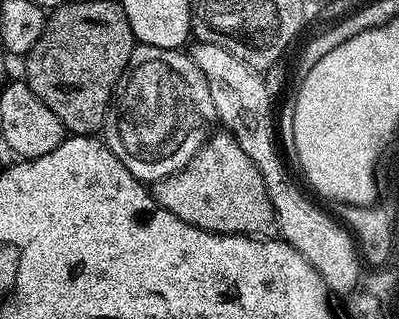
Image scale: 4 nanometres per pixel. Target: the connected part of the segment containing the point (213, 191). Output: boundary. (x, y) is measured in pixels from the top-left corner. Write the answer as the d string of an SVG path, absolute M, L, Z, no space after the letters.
M224 130L210 137L204 145L201 143L182 171L155 181L154 195L159 207L207 232L253 238L272 238L278 232L274 206L258 166L246 158L246 150Z

